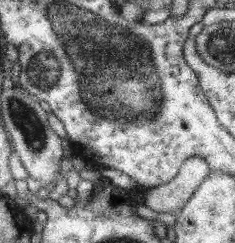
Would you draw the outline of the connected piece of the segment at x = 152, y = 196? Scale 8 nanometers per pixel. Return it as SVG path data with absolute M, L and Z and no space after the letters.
M194 155L183 162L171 181L149 188L142 205L157 213L173 213L176 209L180 210L209 173L207 162Z

